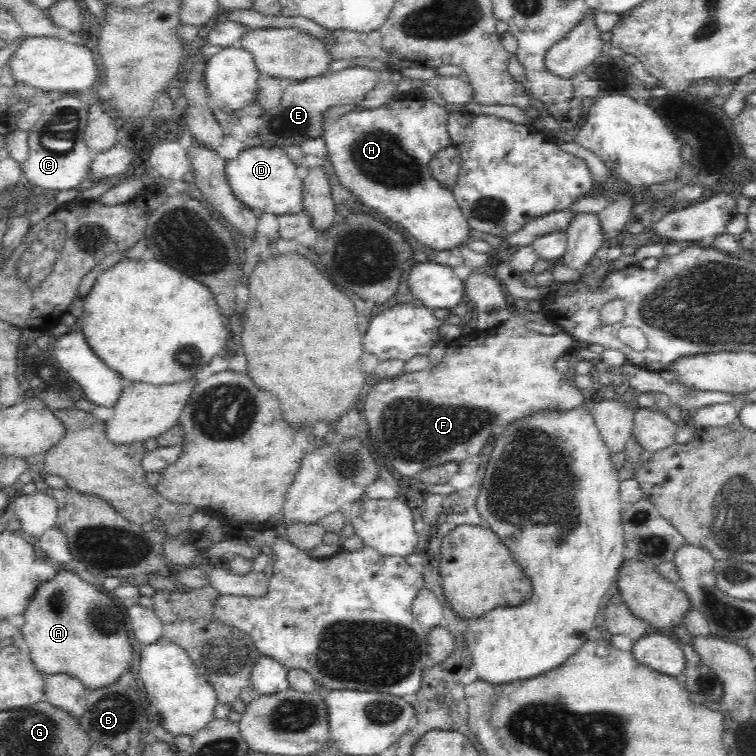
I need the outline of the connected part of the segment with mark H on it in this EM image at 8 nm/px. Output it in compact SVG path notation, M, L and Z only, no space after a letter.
M421 90L405 95L394 94L390 102L378 108L349 111L338 116L336 122L323 124L323 134L328 157L338 175L338 182L350 189L356 199L366 206L378 210L378 214L388 216L410 232L424 246L434 246L434 250L453 251L469 241L471 228L460 210L452 190L442 187L430 173L430 158L440 149L452 145L449 136L449 111L425 98Z

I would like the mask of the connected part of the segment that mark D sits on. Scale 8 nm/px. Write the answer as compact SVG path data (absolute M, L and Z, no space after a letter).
M253 146L242 150L234 160L226 162L225 171L230 189L242 203L256 214L296 214L302 210L303 182L296 175L295 162L284 150L274 146Z

